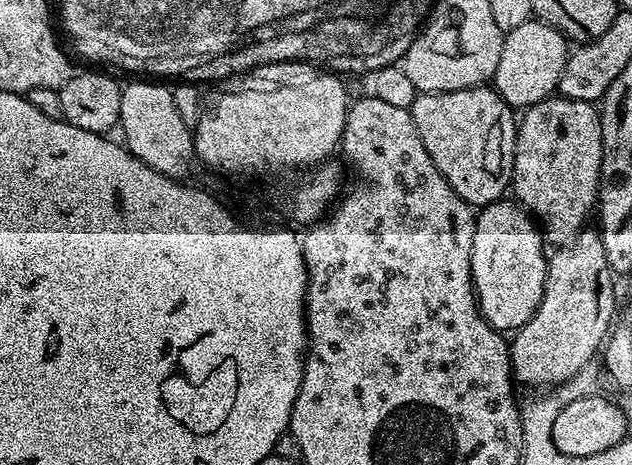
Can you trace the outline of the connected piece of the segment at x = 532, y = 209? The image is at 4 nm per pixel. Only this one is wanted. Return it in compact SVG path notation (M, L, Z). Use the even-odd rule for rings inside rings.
M553 96L527 107L523 114L516 127L511 193L539 223L549 243L570 242L585 229L584 221L598 202L602 128L597 107Z

